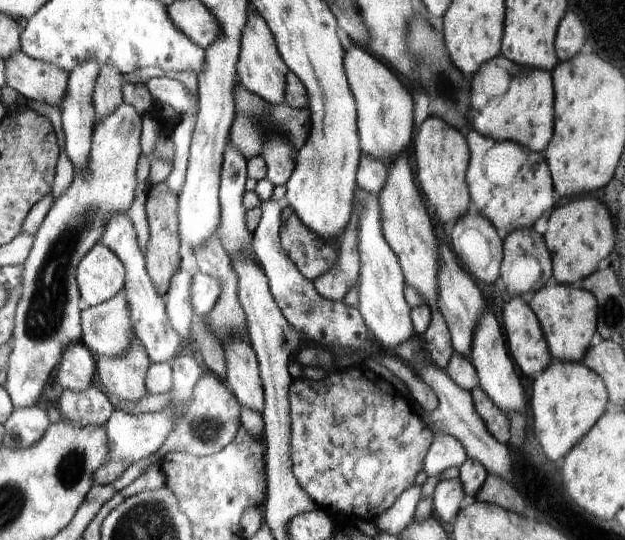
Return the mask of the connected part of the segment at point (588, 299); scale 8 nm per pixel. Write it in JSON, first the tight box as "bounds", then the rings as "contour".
{"bounds":[527,281,597,363],"contour":[[[552,281],[527,299],[530,309],[539,321],[551,357],[563,362],[581,363],[597,328],[595,297],[589,291]]]}

